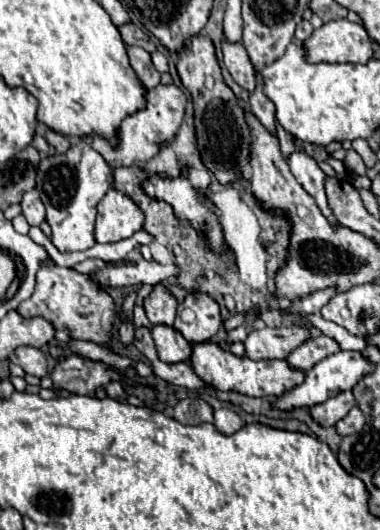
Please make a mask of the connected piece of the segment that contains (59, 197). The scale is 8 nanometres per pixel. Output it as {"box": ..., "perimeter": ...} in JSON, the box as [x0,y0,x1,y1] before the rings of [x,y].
{"box":[36,139,112,253],"perimeter":[[[76,139],[68,153],[44,157],[38,167],[36,189],[46,207],[46,221],[52,227],[50,241],[60,253],[86,251],[96,245],[94,241],[94,219],[96,205],[112,187],[112,169],[84,139]]]}

